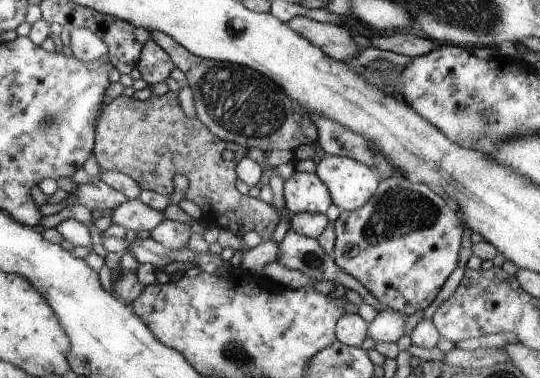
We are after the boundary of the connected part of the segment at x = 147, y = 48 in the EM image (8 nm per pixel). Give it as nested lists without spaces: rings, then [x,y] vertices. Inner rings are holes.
[[[154,40],[145,42],[141,51],[140,64],[137,65],[141,78],[148,86],[165,81],[175,69],[171,57]]]

